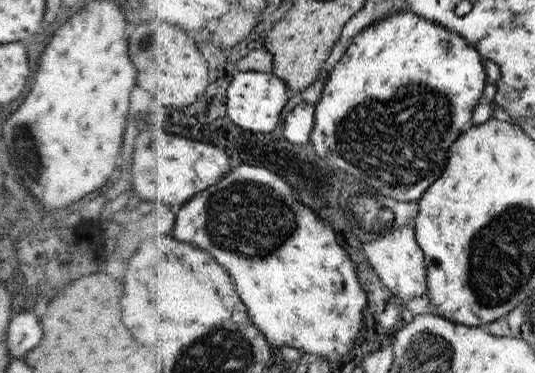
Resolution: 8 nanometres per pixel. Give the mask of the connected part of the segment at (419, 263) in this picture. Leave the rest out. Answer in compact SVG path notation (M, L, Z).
M401 226L391 235L384 238L368 241L365 244L367 248L366 253L369 261L374 268L379 272L384 284L389 287L393 292L397 293L403 301L421 296L427 296L427 263L425 262L423 248L419 246L416 239L416 234L413 234L413 226Z

